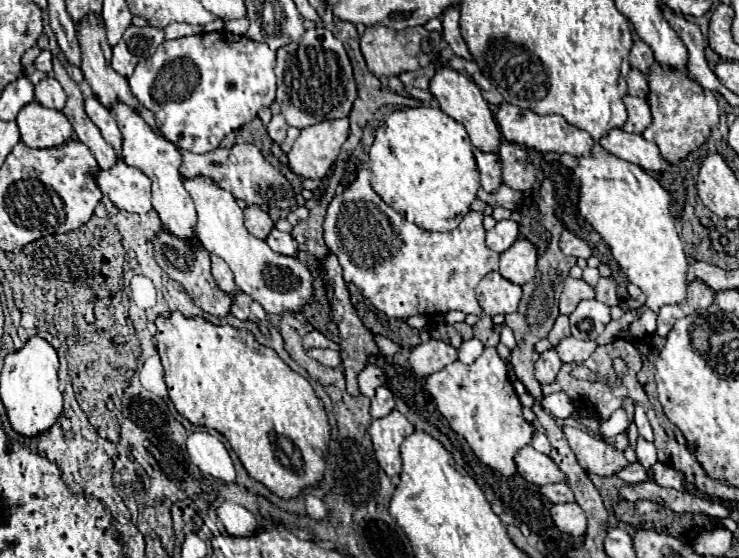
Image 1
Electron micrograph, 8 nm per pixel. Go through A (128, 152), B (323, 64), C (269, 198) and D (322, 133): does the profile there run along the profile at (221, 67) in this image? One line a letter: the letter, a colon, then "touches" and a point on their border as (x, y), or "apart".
A: touches (170, 141)
B: touches (275, 76)
C: touches (196, 152)
D: apart

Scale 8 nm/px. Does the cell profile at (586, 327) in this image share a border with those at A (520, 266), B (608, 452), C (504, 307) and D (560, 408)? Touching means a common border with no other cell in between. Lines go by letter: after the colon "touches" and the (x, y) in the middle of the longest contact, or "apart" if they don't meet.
A: apart
B: apart
C: apart
D: apart

